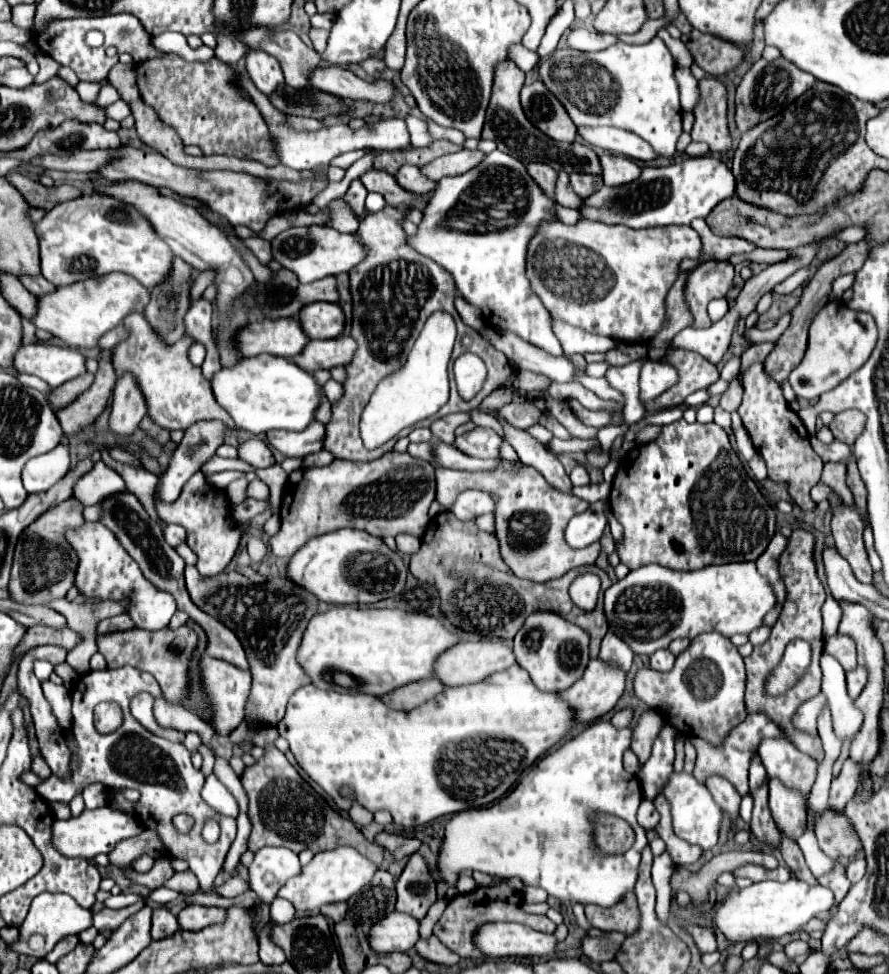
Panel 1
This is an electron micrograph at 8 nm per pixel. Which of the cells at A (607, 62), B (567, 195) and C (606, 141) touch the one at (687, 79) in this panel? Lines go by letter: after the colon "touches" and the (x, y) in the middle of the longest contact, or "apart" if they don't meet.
A: touches (679, 88)
B: apart
C: apart

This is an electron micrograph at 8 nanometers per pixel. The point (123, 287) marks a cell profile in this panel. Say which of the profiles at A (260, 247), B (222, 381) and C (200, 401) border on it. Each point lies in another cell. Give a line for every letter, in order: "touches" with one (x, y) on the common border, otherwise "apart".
A: apart
B: apart
C: touches (130, 314)

